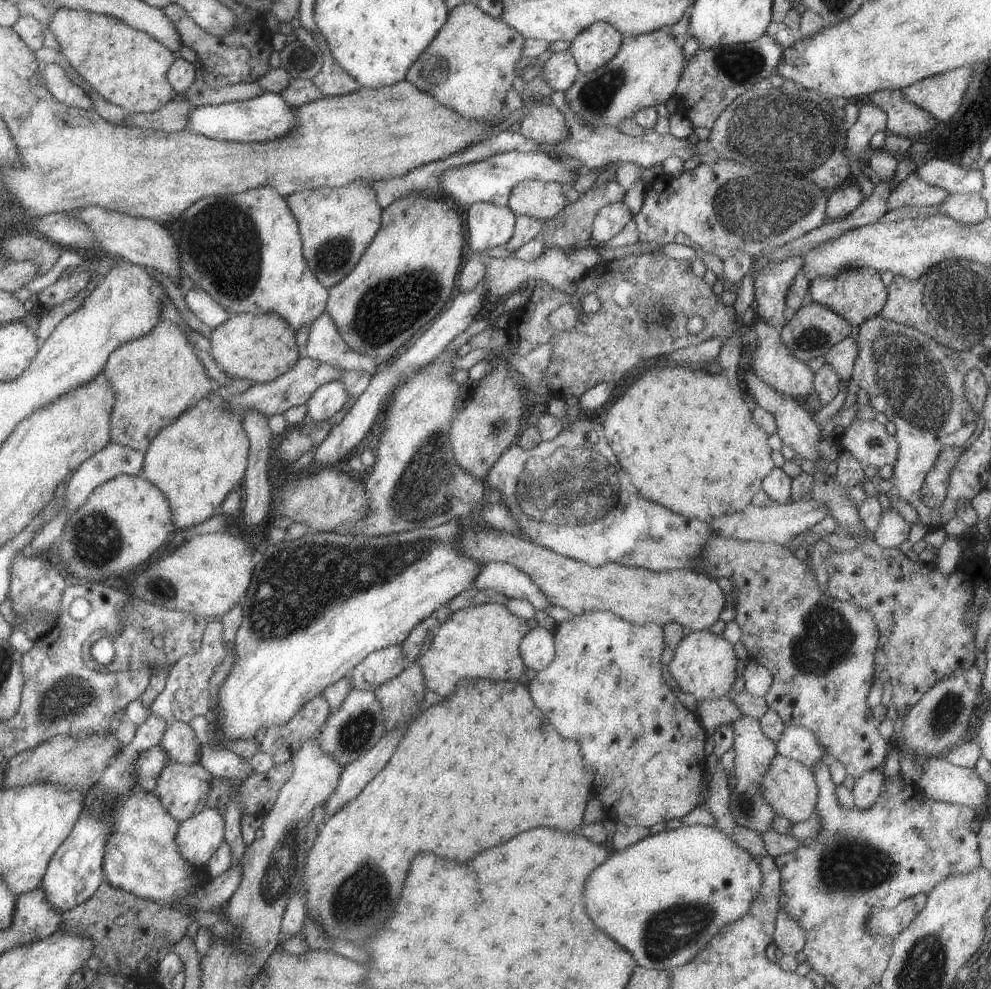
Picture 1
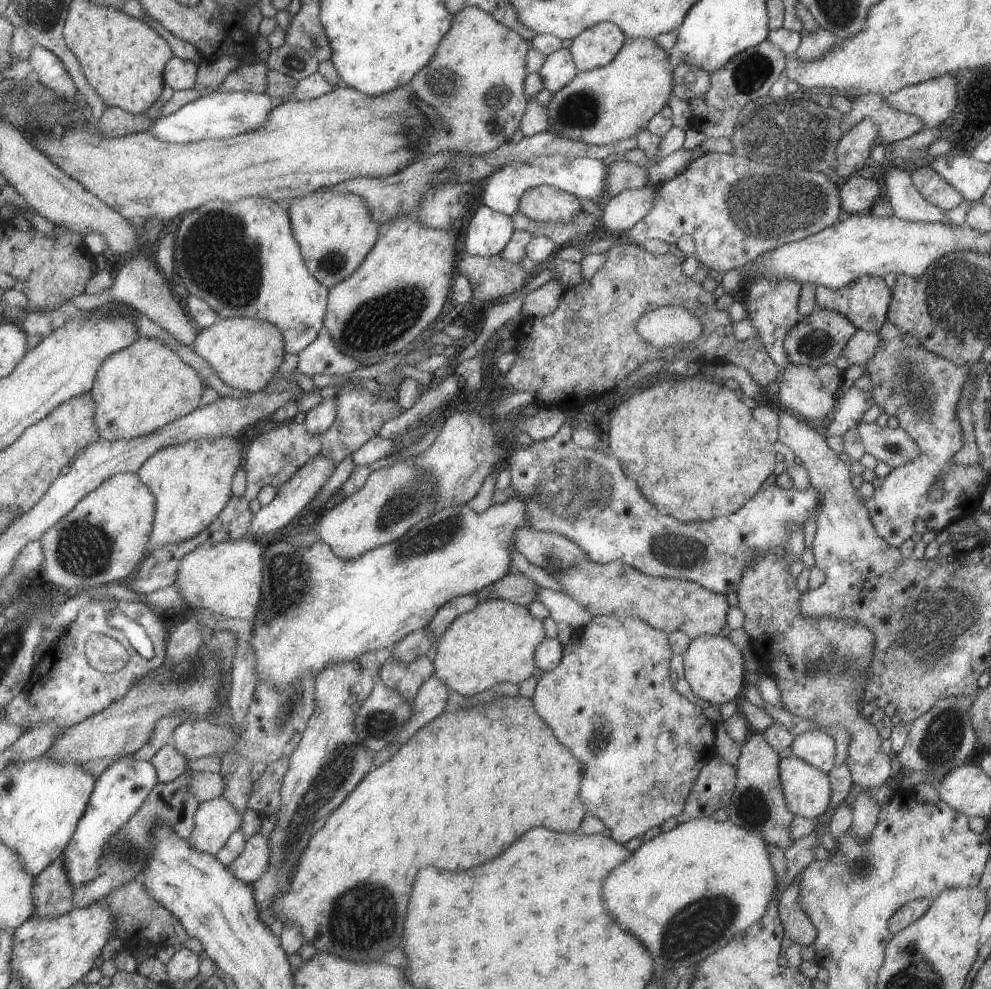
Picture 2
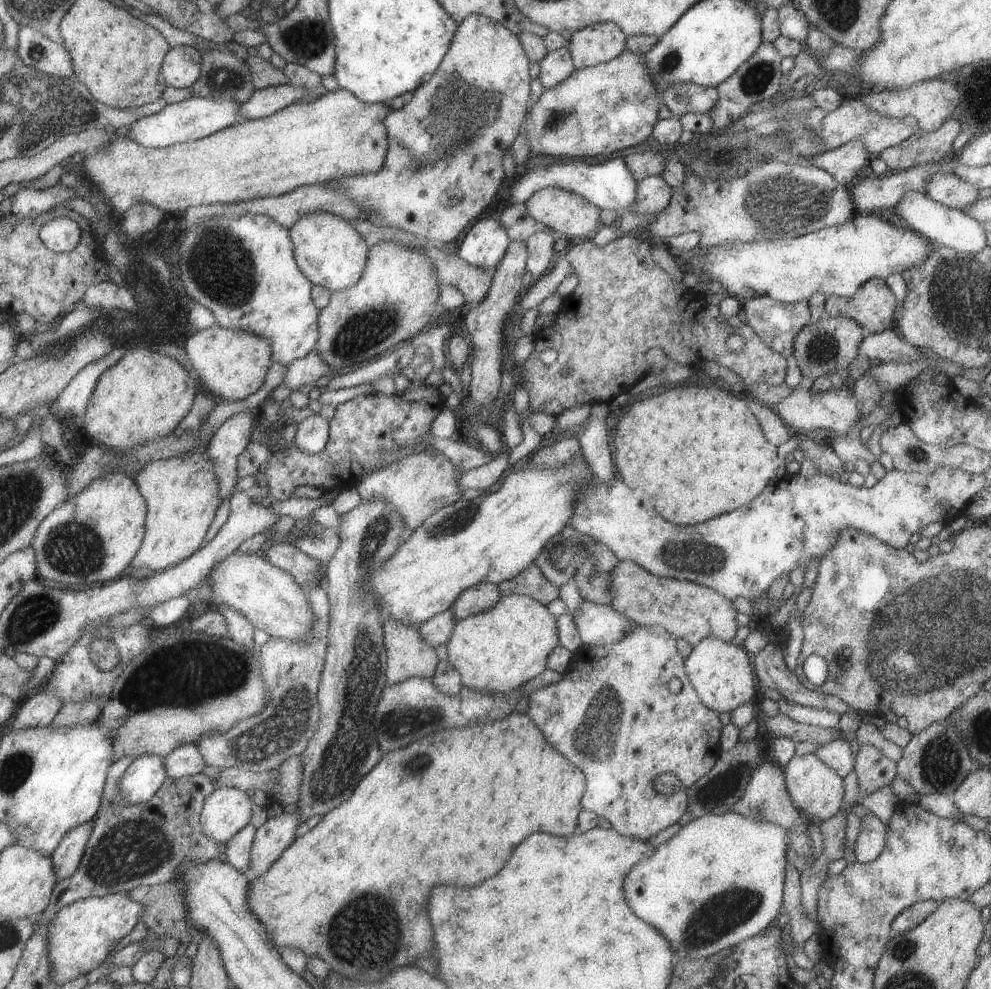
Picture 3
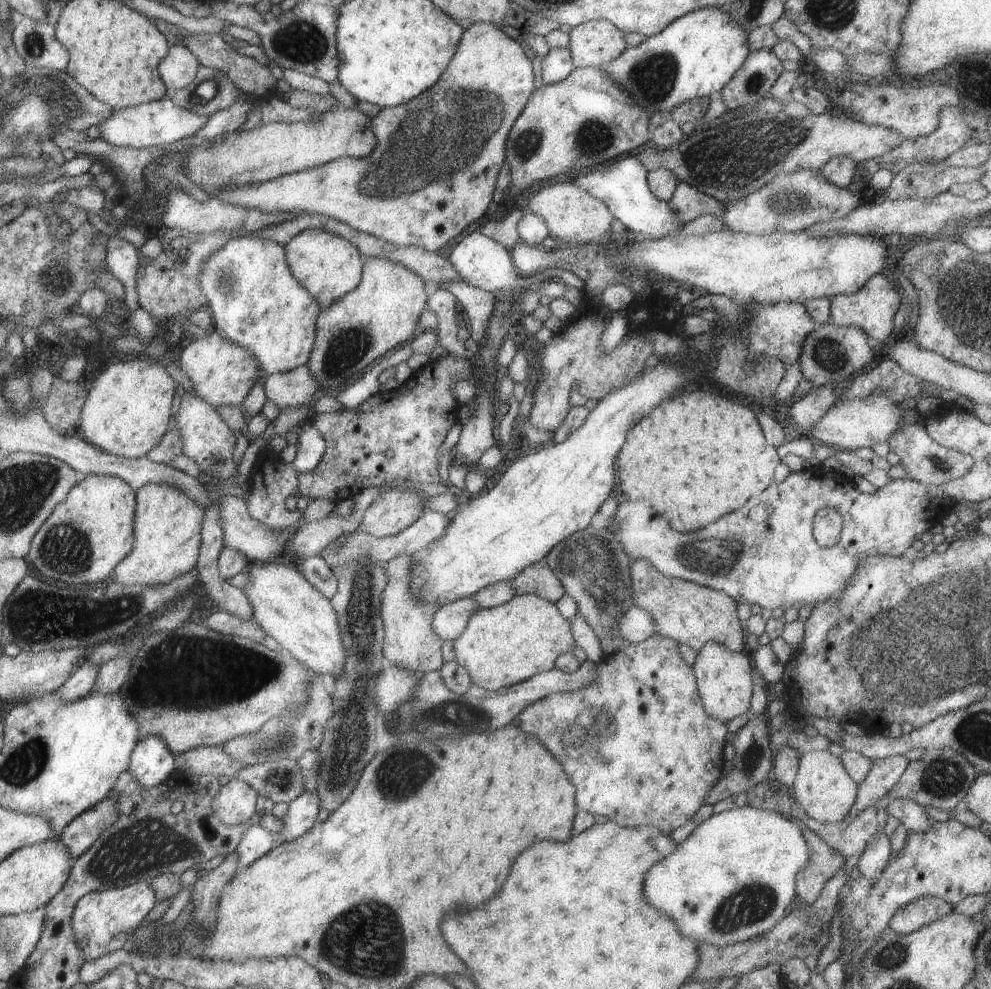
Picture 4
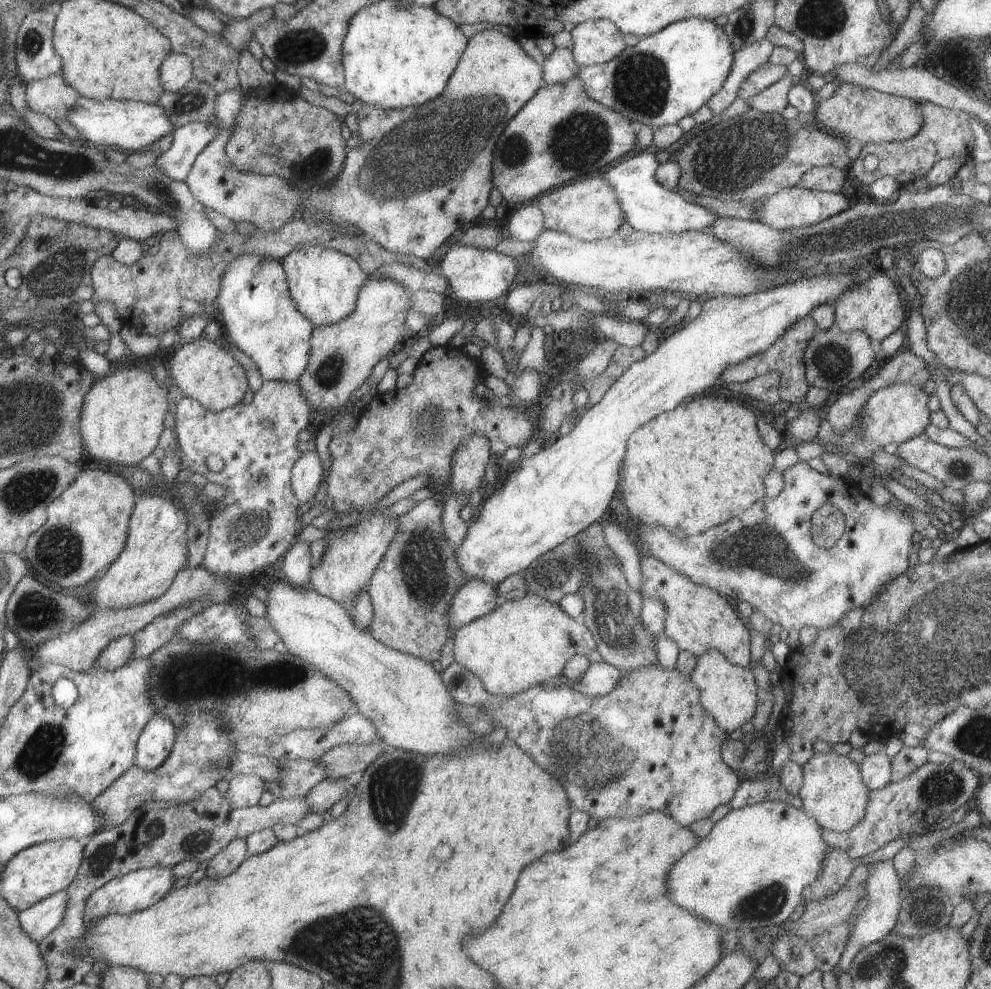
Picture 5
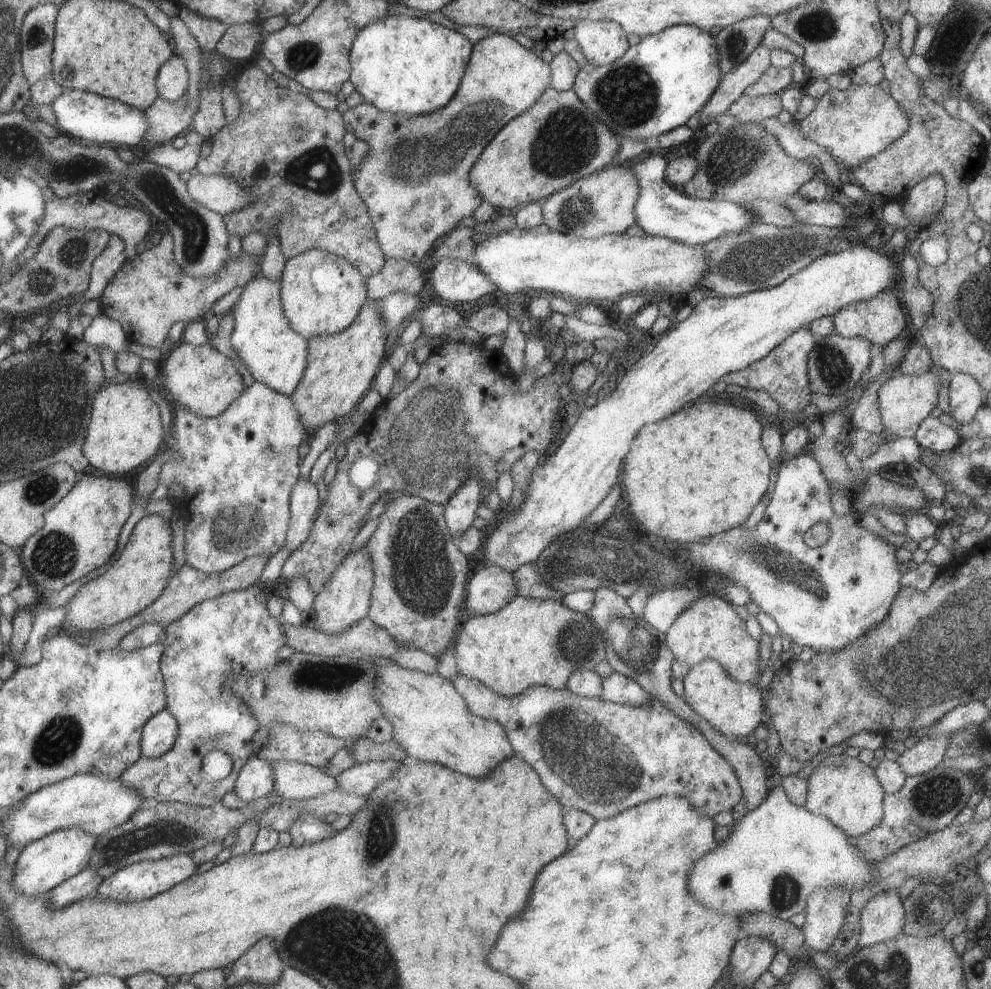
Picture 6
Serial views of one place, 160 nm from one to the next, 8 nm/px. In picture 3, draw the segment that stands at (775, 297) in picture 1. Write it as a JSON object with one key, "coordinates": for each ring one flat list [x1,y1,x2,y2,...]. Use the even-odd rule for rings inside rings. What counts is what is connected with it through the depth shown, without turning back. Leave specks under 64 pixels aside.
{"coordinates":[[767,295,754,296,741,302,742,321,751,327,751,330,768,346,773,352,780,354,786,360,786,377,784,382,789,388,795,388,801,382,797,361,792,353,792,338,799,332,800,328,811,323,811,317,807,300,803,299,792,303,774,301]]}

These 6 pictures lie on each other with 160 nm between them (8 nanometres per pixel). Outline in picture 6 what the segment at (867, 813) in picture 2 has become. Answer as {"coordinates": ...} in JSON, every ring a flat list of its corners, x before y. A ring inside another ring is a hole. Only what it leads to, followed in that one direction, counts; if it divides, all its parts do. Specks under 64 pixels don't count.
{"coordinates":[[895,889,873,895,861,909,857,948,903,934,904,916,901,898]]}

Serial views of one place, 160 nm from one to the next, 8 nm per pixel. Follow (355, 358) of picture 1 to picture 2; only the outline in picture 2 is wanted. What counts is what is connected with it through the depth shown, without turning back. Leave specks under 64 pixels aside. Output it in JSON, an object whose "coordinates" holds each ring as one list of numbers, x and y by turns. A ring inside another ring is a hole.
{"coordinates":[[322,327,317,338,301,352,297,353,297,365,295,371,312,378,319,375,342,375,359,370,360,362,341,354,337,346,333,344,329,332]]}

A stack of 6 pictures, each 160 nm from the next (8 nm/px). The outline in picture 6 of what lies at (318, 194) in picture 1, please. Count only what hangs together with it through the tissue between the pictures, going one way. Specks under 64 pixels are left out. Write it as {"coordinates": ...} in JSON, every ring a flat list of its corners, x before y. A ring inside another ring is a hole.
{"coordinates":[[321,249,300,252,285,261,280,278,280,303,291,328,306,340,346,329,366,296,366,279,345,258]]}

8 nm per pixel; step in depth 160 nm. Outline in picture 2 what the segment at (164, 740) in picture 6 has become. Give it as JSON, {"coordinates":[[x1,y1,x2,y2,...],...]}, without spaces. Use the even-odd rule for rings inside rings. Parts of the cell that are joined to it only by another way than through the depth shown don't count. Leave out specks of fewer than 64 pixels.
{"coordinates":[[131,756,120,757,95,780,93,792,87,800,87,808,79,818,71,840,63,850,63,870,71,889,89,884,99,868,99,858,103,854,103,846,111,834,115,834,146,801,151,790,158,783,158,773,151,766,151,762,133,760]]}

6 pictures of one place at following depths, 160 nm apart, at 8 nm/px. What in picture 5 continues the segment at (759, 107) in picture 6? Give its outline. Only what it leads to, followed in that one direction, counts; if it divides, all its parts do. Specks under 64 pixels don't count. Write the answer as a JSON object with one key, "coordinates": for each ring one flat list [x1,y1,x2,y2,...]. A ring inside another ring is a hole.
{"coordinates":[[783,75,745,102,748,102,751,109,762,113,781,113,785,105,788,104,786,96,792,87,791,82,793,82,791,75]]}

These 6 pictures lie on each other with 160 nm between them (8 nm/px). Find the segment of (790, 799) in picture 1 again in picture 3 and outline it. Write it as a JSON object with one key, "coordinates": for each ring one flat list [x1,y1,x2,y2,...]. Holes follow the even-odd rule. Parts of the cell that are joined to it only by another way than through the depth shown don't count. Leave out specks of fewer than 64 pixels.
{"coordinates":[[813,753,793,755,781,769,787,792,802,814,824,821,840,810,843,796,842,778,824,765,822,760,817,759]]}

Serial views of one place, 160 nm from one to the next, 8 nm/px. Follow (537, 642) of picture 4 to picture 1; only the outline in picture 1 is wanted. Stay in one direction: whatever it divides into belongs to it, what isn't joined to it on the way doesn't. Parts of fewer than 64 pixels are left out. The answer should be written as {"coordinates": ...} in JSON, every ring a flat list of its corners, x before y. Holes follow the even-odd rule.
{"coordinates":[[486,603,467,609,458,609,433,633,434,641,424,649,419,666,423,672,425,689,441,698,453,694,457,682,463,680,497,680,517,682,526,670,519,642,529,627,525,620,511,614,504,605]]}

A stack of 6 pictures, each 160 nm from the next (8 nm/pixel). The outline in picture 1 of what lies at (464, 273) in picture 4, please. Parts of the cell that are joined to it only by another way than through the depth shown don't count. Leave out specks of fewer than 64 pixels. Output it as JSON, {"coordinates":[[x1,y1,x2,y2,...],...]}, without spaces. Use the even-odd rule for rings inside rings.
{"coordinates":[[475,202,465,208,467,211,467,242,476,255,497,246,504,246,513,235,515,214,508,206,495,206]]}

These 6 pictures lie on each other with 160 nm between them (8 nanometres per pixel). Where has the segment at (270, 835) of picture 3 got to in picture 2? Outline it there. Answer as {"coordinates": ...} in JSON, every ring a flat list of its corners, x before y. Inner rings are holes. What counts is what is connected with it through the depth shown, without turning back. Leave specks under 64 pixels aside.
{"coordinates":[[259,830,246,840,241,854,228,867,229,872,235,874,233,878,241,880,243,884,250,884,255,882,267,870,269,835,265,836]]}

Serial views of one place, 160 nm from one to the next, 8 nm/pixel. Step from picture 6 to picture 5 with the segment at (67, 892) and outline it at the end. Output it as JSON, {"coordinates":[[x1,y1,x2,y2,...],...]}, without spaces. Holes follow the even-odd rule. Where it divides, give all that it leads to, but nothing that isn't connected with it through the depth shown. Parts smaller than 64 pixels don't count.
{"coordinates":[[65,888,19,911,21,930,36,944,59,924,66,908,66,900]]}

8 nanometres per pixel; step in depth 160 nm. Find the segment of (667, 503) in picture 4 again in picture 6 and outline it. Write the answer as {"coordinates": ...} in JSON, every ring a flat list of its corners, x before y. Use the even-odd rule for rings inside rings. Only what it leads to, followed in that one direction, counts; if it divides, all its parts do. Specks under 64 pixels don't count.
{"coordinates":[[697,402,691,406,679,409,673,416,655,422,655,424,645,424,642,426,631,439,628,453,624,456,622,470,618,476,619,486,624,491,624,496,628,500,627,513,630,519,637,520,638,525,642,526,647,532,651,532,663,540,673,540,673,542,703,542,711,534,722,533,730,528,743,525,753,507,766,494,766,488,769,482,769,470,771,470,770,458,760,443,760,434,764,423,760,422,755,416,755,412,747,408,737,408,727,402]]}

